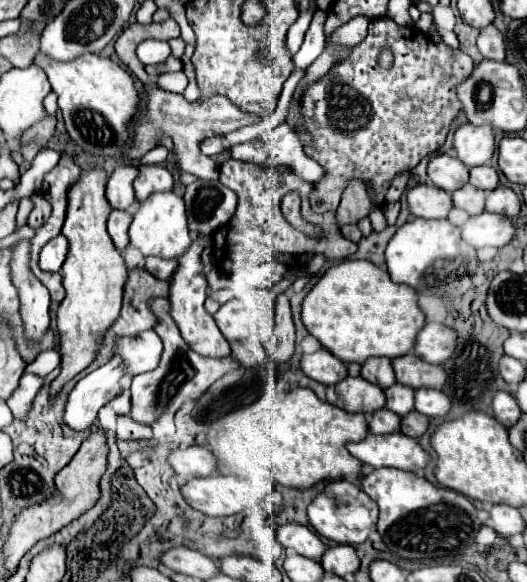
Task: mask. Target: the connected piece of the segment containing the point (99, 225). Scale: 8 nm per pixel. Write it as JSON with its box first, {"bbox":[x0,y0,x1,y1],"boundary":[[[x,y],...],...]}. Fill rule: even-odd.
{"bbox":[52,167,126,391],"boundary":[[[102,167],[82,169],[80,179],[68,189],[68,209],[62,235],[68,239],[68,255],[62,265],[62,283],[66,297],[58,307],[58,331],[62,365],[52,391],[58,391],[68,379],[88,367],[98,351],[102,333],[118,319],[122,309],[122,285],[126,281],[126,263],[114,249],[106,231],[110,205],[104,197],[108,175]]]}

